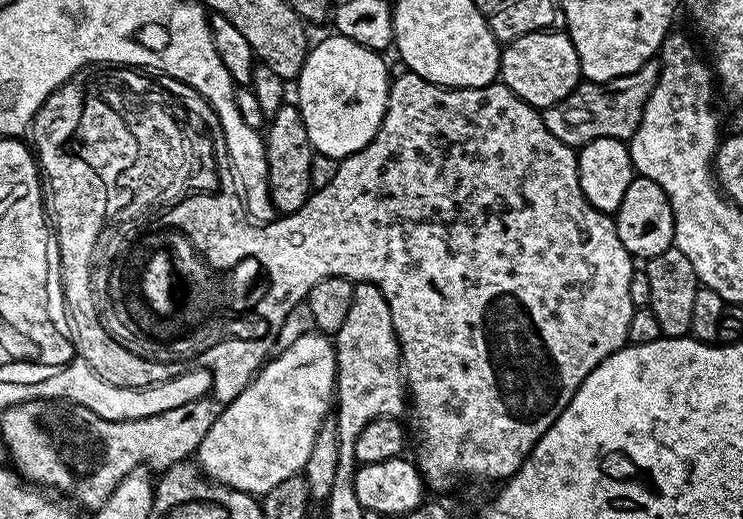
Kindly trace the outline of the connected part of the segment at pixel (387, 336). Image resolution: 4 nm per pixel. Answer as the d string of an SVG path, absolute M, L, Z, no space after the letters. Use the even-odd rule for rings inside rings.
M357 283L353 290L353 300L350 302L350 310L346 313L346 320L334 333L334 347L336 350L336 391L334 393L334 419L336 421L336 433L340 439L340 462L348 466L353 463L354 442L358 438L360 428L366 426L372 420L403 417L406 412L406 381L404 369L400 358L400 343L396 340L394 322L390 318L390 306L378 290L378 286Z

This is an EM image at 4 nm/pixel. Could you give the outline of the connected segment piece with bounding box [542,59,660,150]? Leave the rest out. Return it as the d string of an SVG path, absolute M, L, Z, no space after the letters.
M651 59L638 70L601 84L581 82L566 99L543 109L546 130L550 130L554 138L569 144L574 150L579 150L598 138L614 138L627 142L631 140L634 130L638 130L642 110L659 77L660 64Z

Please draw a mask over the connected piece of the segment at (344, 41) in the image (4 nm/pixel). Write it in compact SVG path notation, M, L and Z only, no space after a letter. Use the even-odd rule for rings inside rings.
M331 34L325 40L320 40L311 45L308 57L302 66L296 92L300 95L298 107L301 112L302 122L305 123L309 142L319 155L332 156L337 162L346 156L353 156L374 138L379 130L382 118L388 109L388 90L390 87L390 75L384 65L385 57L381 53L354 42L350 38L339 34Z

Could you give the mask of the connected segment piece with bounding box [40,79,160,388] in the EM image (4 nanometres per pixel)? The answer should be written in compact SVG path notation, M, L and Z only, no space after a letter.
M72 81L55 89L56 98L54 98L54 112L56 116L50 118L50 124L46 126L46 140L40 142L40 152L44 152L44 164L48 164L49 179L52 180L52 196L53 211L56 215L56 231L54 233L54 246L60 251L60 285L64 291L64 311L72 337L72 346L75 355L81 356L86 362L86 366L90 366L90 370L94 370L94 374L98 374L98 378L102 378L102 382L110 382L110 386L118 386L119 388L151 388L156 384L156 374L160 372L158 366L154 362L146 362L146 359L139 357L133 352L127 343L121 342L117 337L105 328L100 320L100 312L96 308L98 299L98 289L94 283L94 261L98 251L98 241L101 230L104 228L106 221L102 219L104 214L104 188L100 184L98 178L94 178L94 172L84 166L78 160L68 160L68 156L64 156L60 144L61 140L72 131L75 125L75 119L72 113L76 112L76 93L77 87Z

